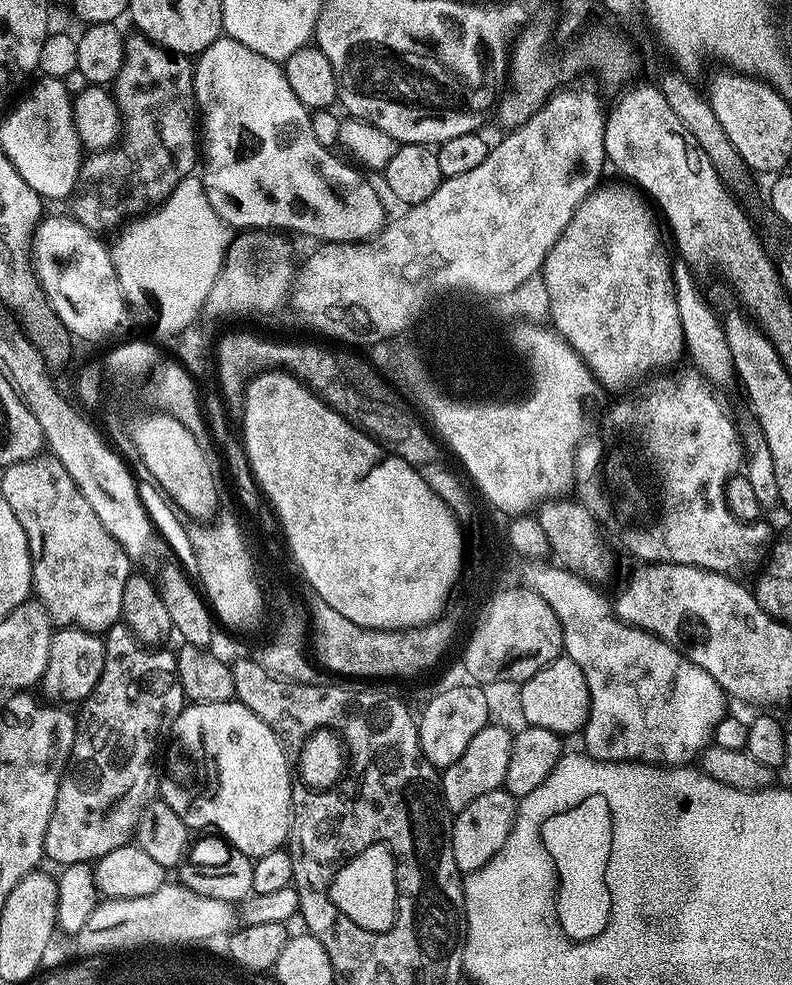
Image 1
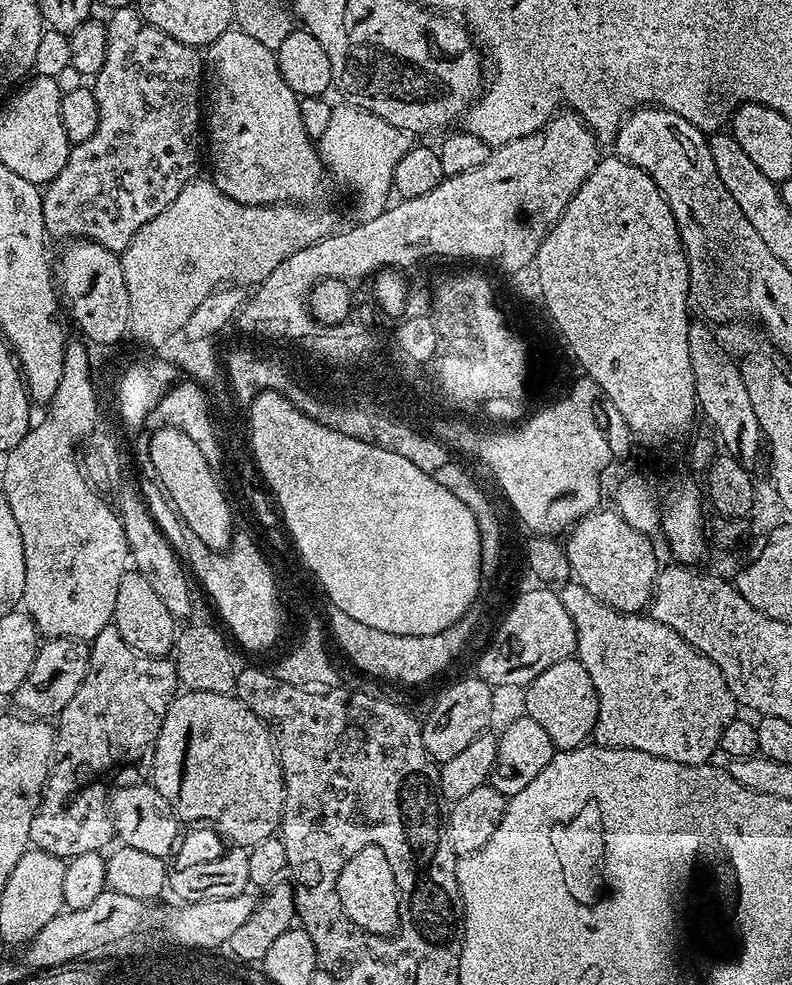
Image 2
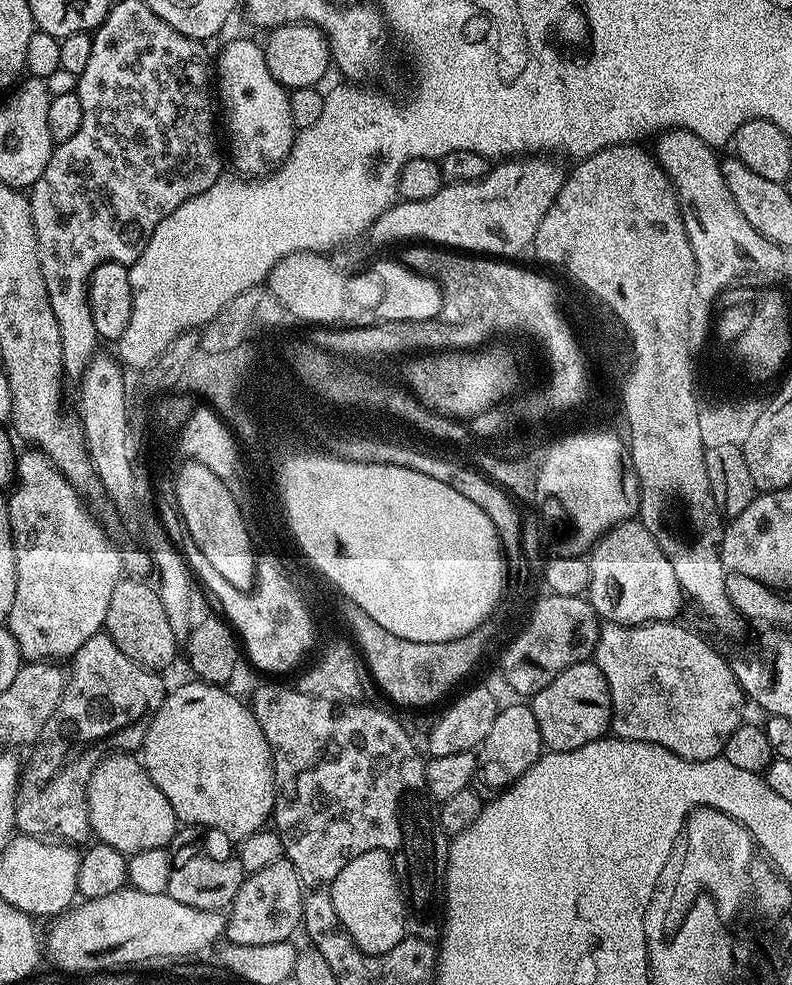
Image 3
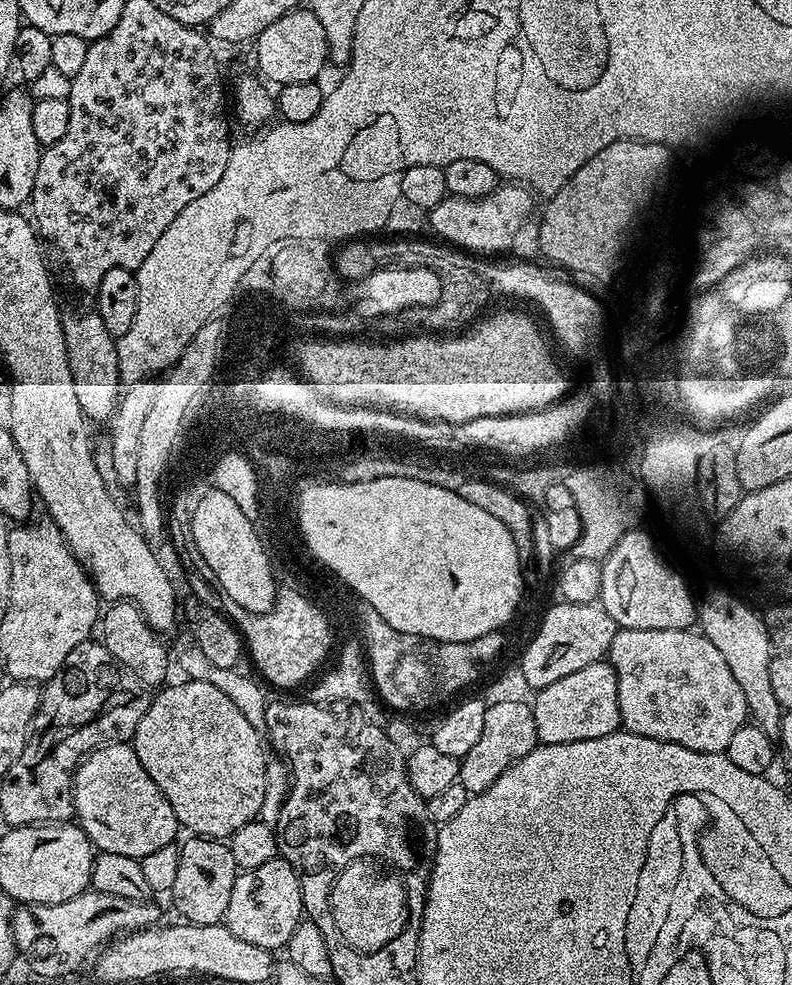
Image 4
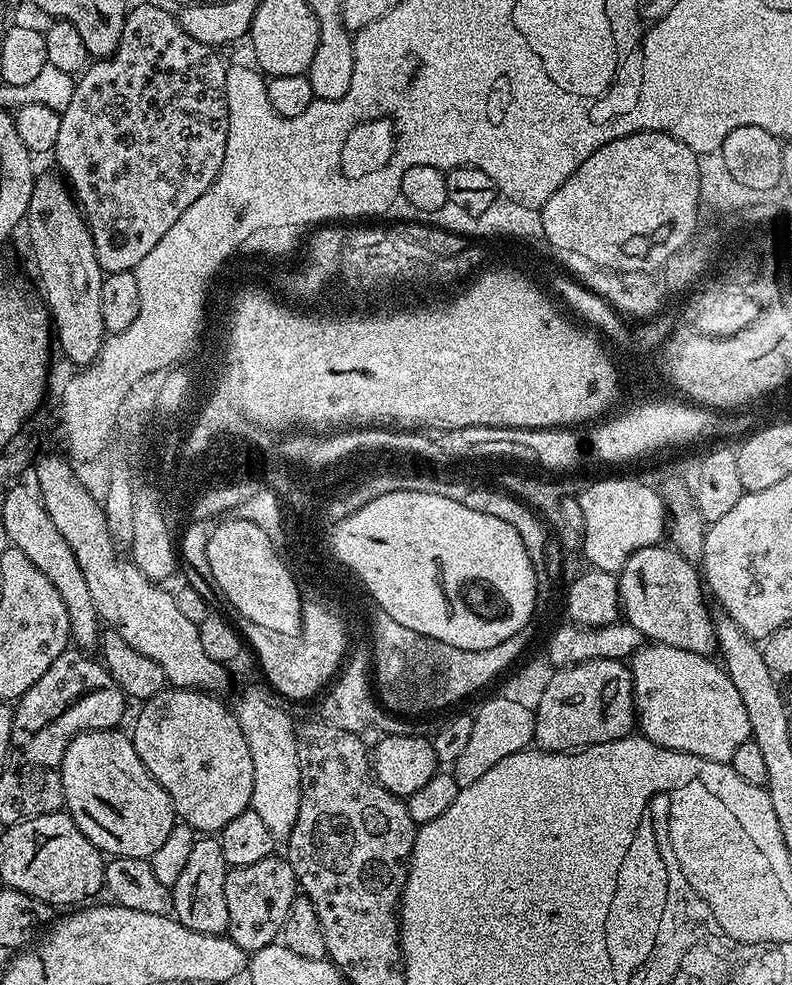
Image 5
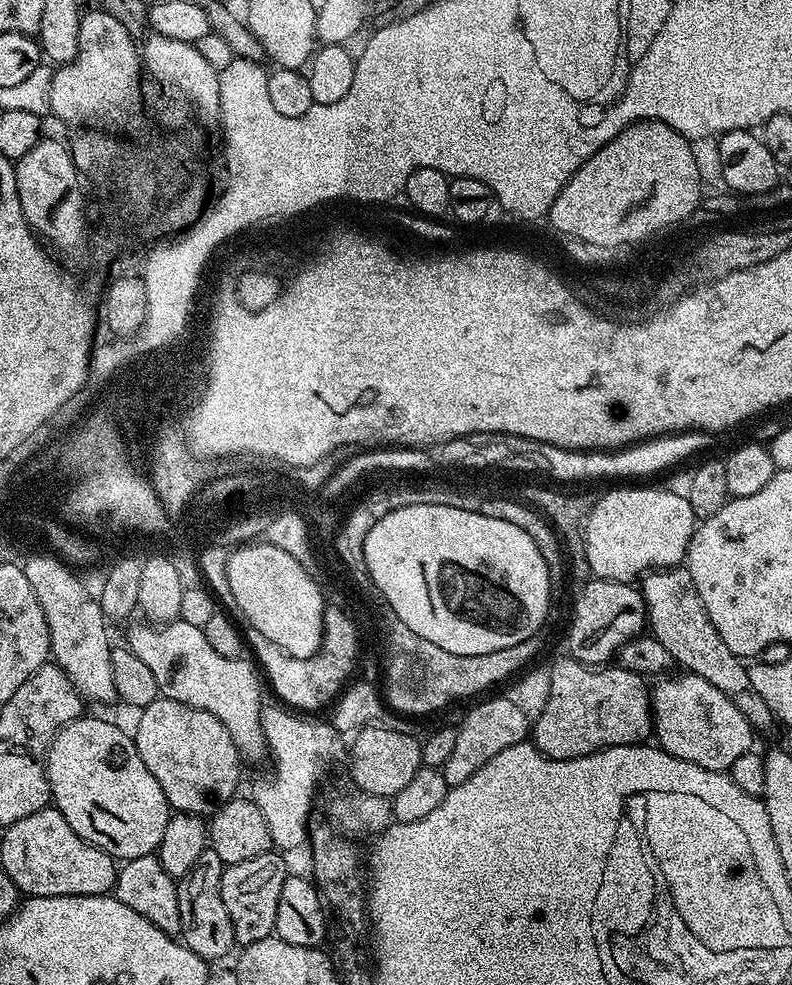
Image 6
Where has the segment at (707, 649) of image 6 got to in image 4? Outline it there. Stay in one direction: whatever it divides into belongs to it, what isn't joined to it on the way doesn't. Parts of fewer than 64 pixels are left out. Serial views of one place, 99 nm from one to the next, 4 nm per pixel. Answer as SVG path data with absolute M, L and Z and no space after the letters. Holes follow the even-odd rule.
M641 530L627 532L600 564L601 586L598 603L610 614L617 629L680 630L696 624L693 589L660 557L656 544Z

